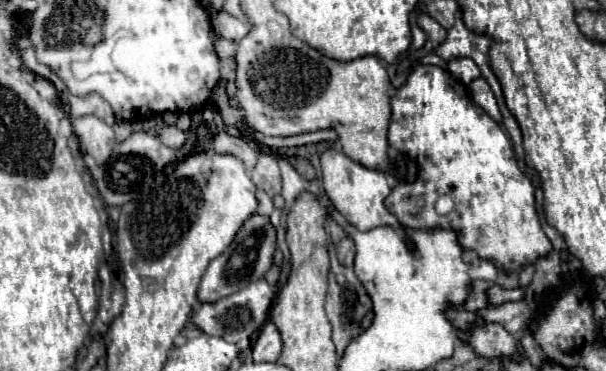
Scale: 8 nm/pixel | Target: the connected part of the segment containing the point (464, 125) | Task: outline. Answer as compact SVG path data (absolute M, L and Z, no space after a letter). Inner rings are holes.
M419 65L405 85L397 89L391 99L391 123L389 123L389 147L409 155L417 161L419 173L415 181L402 181L385 197L385 207L407 229L451 229L457 233L457 241L463 249L475 251L481 259L491 261L503 273L521 271L525 265L553 251L551 241L543 233L535 213L535 189L531 181L517 167L511 141L479 105L473 103L469 89L455 79L449 71L435 65ZM439 195L449 195L455 203L453 211L439 215L435 201Z

